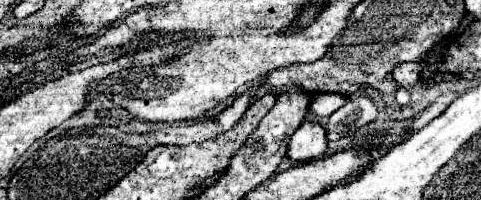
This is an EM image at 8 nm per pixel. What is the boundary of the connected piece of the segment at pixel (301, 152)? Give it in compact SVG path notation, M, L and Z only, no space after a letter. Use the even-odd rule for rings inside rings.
M305 121L289 141L287 157L293 161L311 161L327 151L327 137L321 125Z

